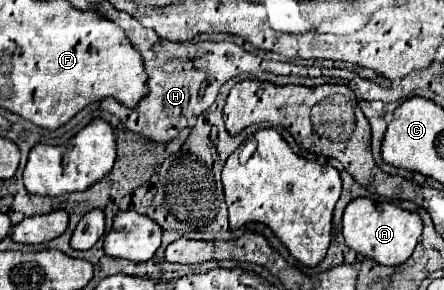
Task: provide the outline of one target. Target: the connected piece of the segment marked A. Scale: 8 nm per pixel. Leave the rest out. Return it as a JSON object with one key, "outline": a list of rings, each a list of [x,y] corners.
{"outline":[[[354,198],[342,218],[342,236],[346,244],[358,254],[372,258],[378,264],[398,266],[410,258],[420,236],[422,236],[422,218],[416,212],[402,210],[392,202],[376,204],[370,198]]]}

